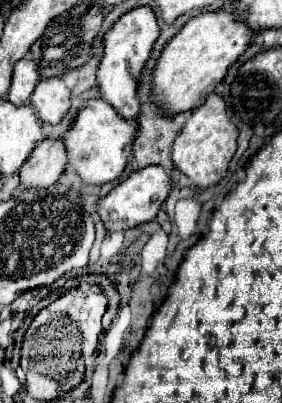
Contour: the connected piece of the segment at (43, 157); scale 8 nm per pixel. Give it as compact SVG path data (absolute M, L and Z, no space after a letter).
M42 140L30 154L30 160L20 168L20 186L24 190L42 190L52 186L66 166L62 140Z

